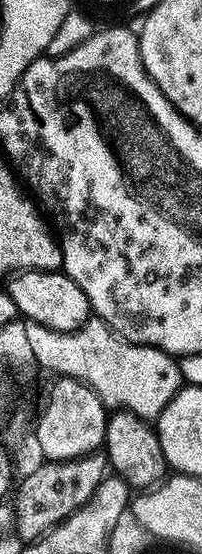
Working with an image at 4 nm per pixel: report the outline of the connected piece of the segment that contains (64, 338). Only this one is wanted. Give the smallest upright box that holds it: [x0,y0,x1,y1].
[26,318,184,422]

